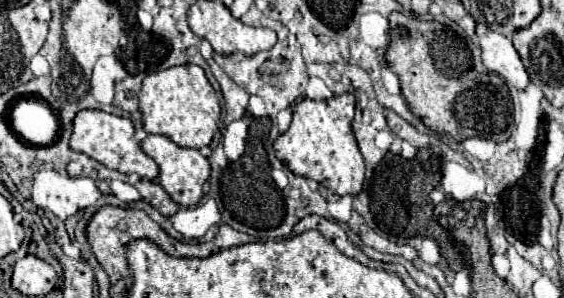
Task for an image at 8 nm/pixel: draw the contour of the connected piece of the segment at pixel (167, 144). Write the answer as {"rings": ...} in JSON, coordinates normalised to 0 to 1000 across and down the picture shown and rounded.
{"rings":[[[264,450],[250,477],[250,497],[261,523],[268,523],[278,544],[282,617],[303,658],[307,678],[314,678],[317,691],[346,691],[360,664],[360,624],[371,604],[374,557],[371,557],[371,537],[353,517],[353,503],[321,497],[310,477],[303,477],[296,456],[271,456],[271,450]]]}

